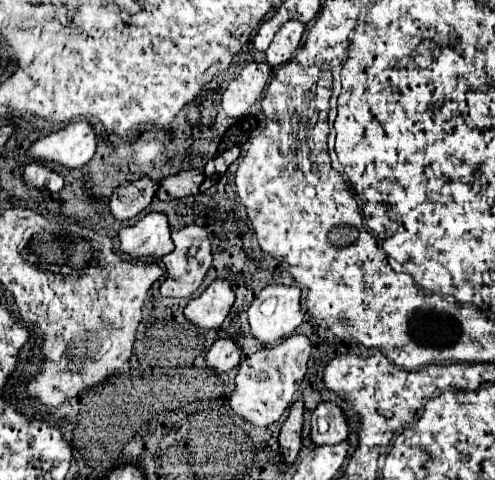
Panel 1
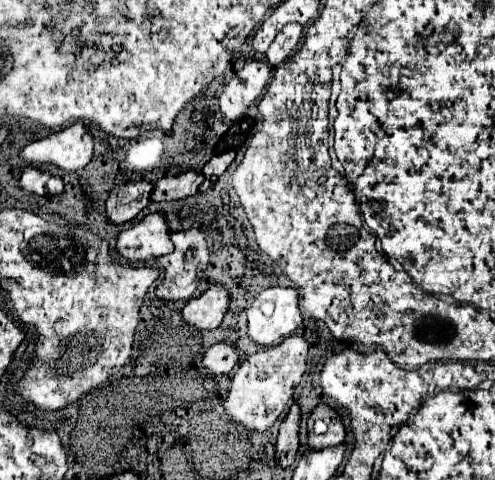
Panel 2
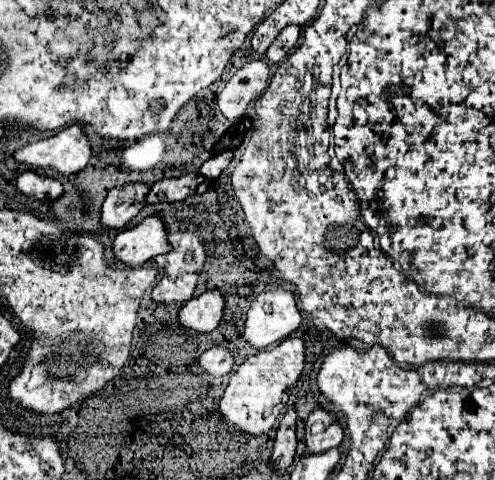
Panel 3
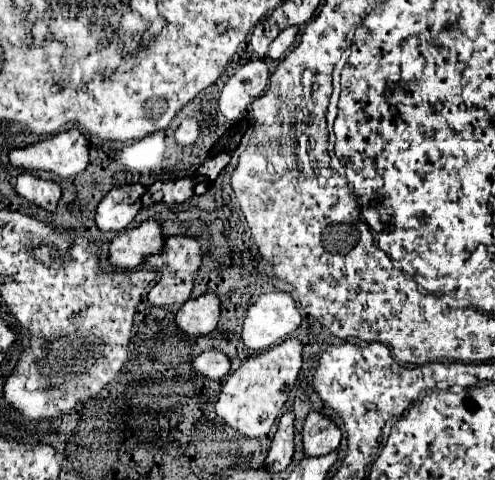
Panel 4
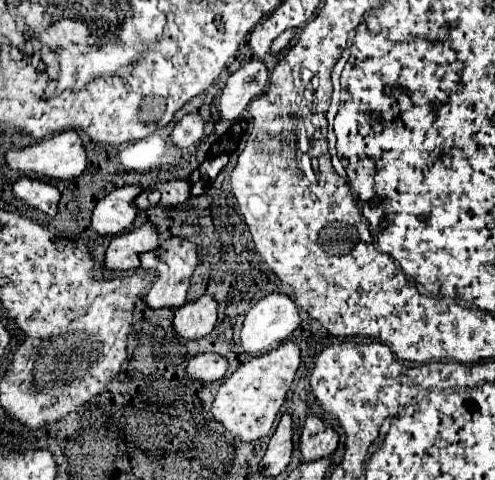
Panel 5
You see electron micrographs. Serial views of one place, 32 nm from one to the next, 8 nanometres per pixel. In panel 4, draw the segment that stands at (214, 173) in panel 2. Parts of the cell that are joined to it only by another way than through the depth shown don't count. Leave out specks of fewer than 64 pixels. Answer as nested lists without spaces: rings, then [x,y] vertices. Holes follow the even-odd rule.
[[[220,154],[220,156],[216,156],[216,158],[206,160],[206,162],[198,168],[198,174],[202,174],[206,180],[212,182],[212,180],[222,172],[224,160],[226,160],[226,164],[228,164],[228,162],[230,162],[230,154]],[[220,166],[222,166],[222,168],[220,168]]]

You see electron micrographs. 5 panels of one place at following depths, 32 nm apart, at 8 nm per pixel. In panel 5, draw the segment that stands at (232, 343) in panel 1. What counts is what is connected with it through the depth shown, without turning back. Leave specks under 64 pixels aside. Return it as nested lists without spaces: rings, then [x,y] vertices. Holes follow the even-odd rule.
[[[206,352],[206,354],[198,354],[194,358],[188,360],[188,376],[192,380],[202,380],[202,382],[214,382],[214,380],[222,380],[226,376],[228,370],[228,362],[224,356],[214,354],[214,352]]]

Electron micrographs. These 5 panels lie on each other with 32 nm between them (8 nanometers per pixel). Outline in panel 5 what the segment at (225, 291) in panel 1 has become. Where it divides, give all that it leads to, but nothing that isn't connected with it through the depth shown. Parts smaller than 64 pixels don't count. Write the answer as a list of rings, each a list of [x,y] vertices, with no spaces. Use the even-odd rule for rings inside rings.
[[[210,294],[200,296],[198,300],[186,302],[182,308],[178,308],[174,316],[174,332],[178,334],[178,338],[198,340],[210,334],[218,320],[216,308],[218,308],[218,302]]]

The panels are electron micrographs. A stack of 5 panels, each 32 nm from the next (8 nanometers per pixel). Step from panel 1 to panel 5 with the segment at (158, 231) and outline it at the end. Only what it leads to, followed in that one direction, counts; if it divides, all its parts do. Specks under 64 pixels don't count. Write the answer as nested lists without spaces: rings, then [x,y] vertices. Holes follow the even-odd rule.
[[[144,222],[140,228],[122,232],[110,240],[104,266],[114,272],[136,270],[140,266],[140,254],[156,250],[158,246],[158,228],[152,222]]]

